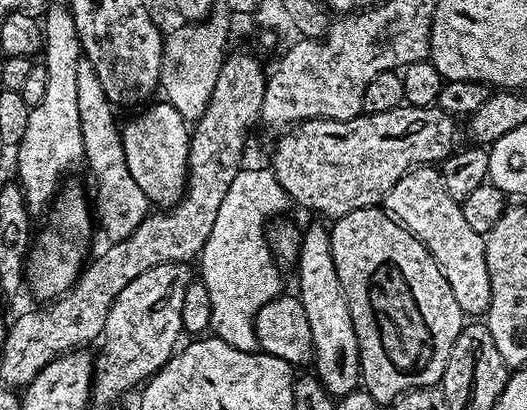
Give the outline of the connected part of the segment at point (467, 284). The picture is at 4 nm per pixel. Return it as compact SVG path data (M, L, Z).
M433 166L412 168L399 178L399 182L395 182L395 186L391 186L391 190L387 190L383 207L411 235L419 238L419 242L423 242L425 249L435 258L443 270L443 278L447 278L447 286L451 286L451 294L455 294L455 302L459 302L461 313L469 318L484 317L491 302L485 236L471 230L467 218L463 218L460 203L447 194L440 171Z

